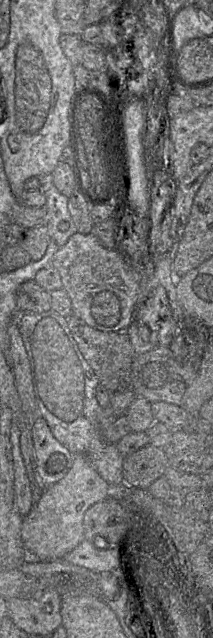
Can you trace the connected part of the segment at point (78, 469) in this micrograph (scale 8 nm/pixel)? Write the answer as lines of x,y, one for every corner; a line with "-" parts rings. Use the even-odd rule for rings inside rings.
85,454
73,455
73,463
66,475
55,484
46,488
30,512
23,518
21,538
29,559
50,561
62,559
84,539
83,518
85,512
96,503
112,496
112,489
98,474

